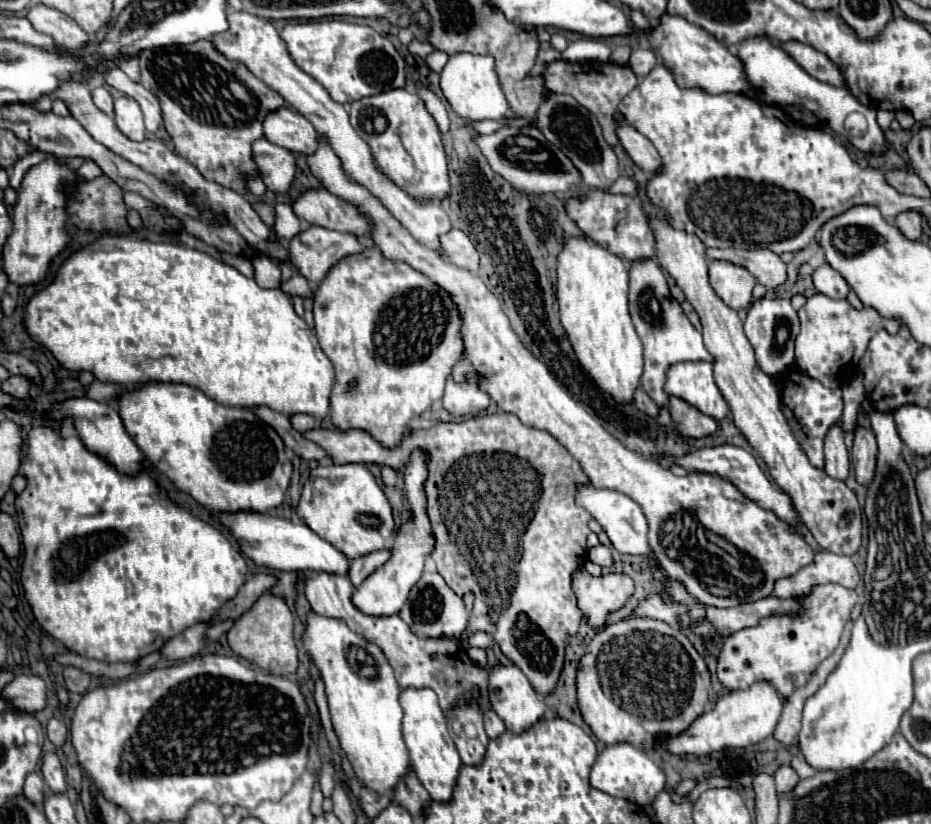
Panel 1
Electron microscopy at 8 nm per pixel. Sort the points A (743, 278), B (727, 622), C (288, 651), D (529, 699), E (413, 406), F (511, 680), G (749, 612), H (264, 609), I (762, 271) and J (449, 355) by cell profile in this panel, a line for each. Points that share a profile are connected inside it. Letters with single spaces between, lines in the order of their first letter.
A
B G
C H
D F
E J
I

